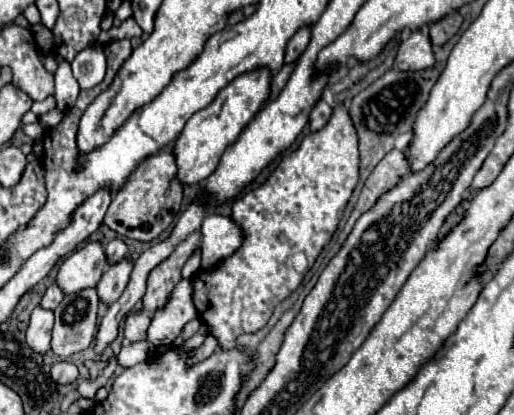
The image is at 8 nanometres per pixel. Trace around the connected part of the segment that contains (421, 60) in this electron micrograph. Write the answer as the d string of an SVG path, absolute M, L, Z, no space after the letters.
M414 32L400 44L396 54L396 68L402 72L412 72L412 70L426 70L430 66L434 66L430 38L424 36L422 32Z

